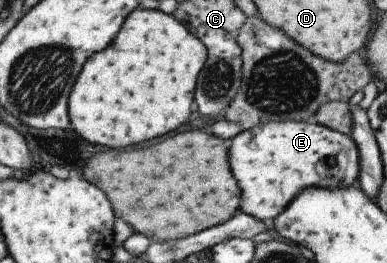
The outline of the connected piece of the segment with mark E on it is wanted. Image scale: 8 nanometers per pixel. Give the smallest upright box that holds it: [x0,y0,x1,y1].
[227,120,358,221]

